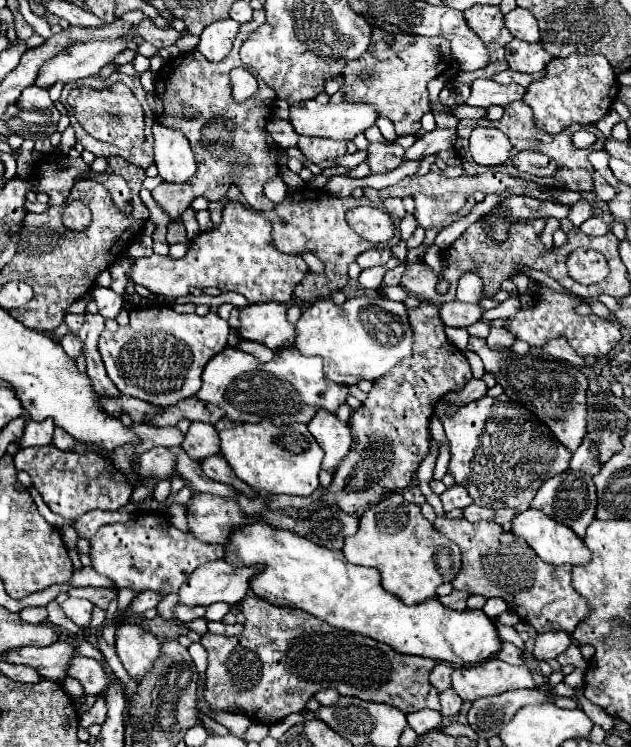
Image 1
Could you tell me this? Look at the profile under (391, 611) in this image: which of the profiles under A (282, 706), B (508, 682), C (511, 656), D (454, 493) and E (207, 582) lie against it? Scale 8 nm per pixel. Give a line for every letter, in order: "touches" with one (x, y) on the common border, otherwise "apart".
A: touches (344, 628)
B: touches (477, 663)
C: touches (500, 649)
D: apart
E: touches (246, 565)

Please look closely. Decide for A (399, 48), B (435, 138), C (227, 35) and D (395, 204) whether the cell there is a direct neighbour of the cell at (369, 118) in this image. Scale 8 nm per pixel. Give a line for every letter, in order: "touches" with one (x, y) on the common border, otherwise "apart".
A: touches (357, 102)
B: apart
C: apart
D: apart

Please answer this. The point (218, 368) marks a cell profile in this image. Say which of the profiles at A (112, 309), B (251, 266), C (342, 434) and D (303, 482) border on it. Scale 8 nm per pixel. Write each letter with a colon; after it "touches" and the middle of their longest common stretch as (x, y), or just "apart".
A: apart
B: apart
C: touches (321, 409)
D: touches (274, 422)

